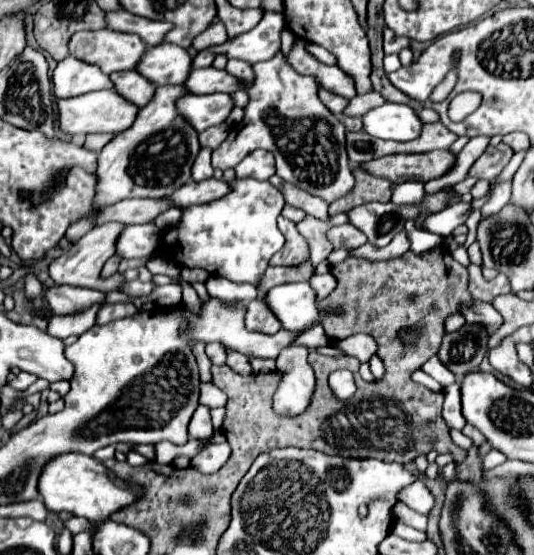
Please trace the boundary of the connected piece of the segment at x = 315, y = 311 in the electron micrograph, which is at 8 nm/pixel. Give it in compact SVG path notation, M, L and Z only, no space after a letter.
M290 282L276 286L268 292L266 300L282 328L290 332L306 332L314 324L320 324L324 316L340 314L340 308L320 310L310 282Z

